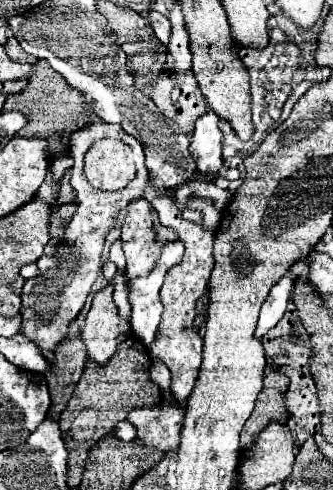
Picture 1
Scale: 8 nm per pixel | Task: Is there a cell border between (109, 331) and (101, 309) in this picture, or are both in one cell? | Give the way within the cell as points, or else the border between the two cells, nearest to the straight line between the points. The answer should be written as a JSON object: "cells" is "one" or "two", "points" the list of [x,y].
{"cells":"one","points":[[107,322]]}

